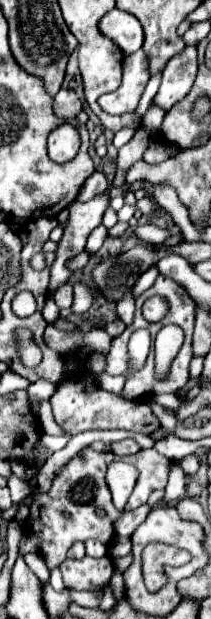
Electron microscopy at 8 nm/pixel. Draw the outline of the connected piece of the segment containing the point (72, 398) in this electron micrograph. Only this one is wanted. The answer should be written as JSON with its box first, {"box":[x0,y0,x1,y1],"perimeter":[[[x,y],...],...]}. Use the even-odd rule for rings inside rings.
{"box":[51,376,157,434],"perimeter":[[[89,376],[63,378],[51,396],[55,422],[69,434],[79,434],[83,430],[133,430],[141,434],[153,434],[157,418],[145,402],[129,402],[117,394],[111,394],[97,384],[89,388]]]}

